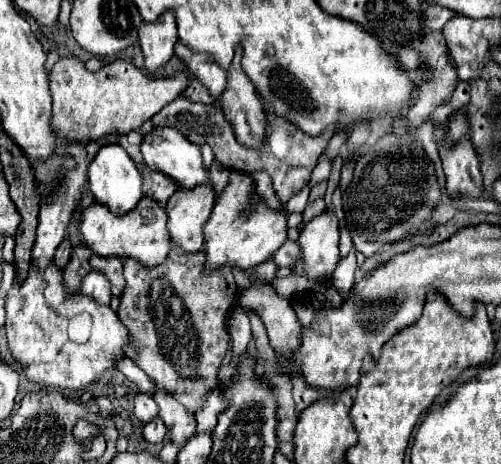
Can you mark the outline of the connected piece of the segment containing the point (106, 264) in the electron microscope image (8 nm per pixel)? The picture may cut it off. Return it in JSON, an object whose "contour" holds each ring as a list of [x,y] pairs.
{"contour":[[[94,255],[94,257],[90,257],[90,267],[92,267],[92,271],[100,271],[108,277],[114,297],[118,297],[122,293],[122,289],[124,289],[122,259],[96,259],[96,255]]]}

